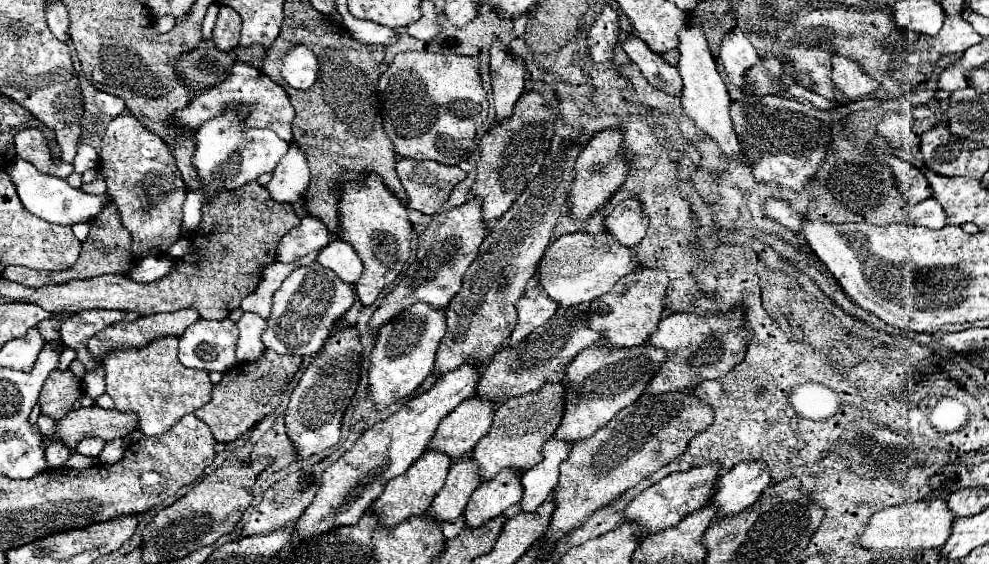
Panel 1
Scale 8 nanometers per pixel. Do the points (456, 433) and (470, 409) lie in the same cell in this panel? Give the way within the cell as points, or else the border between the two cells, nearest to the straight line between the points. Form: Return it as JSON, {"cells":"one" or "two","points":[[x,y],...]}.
{"cells":"one","points":[[462,421]]}

